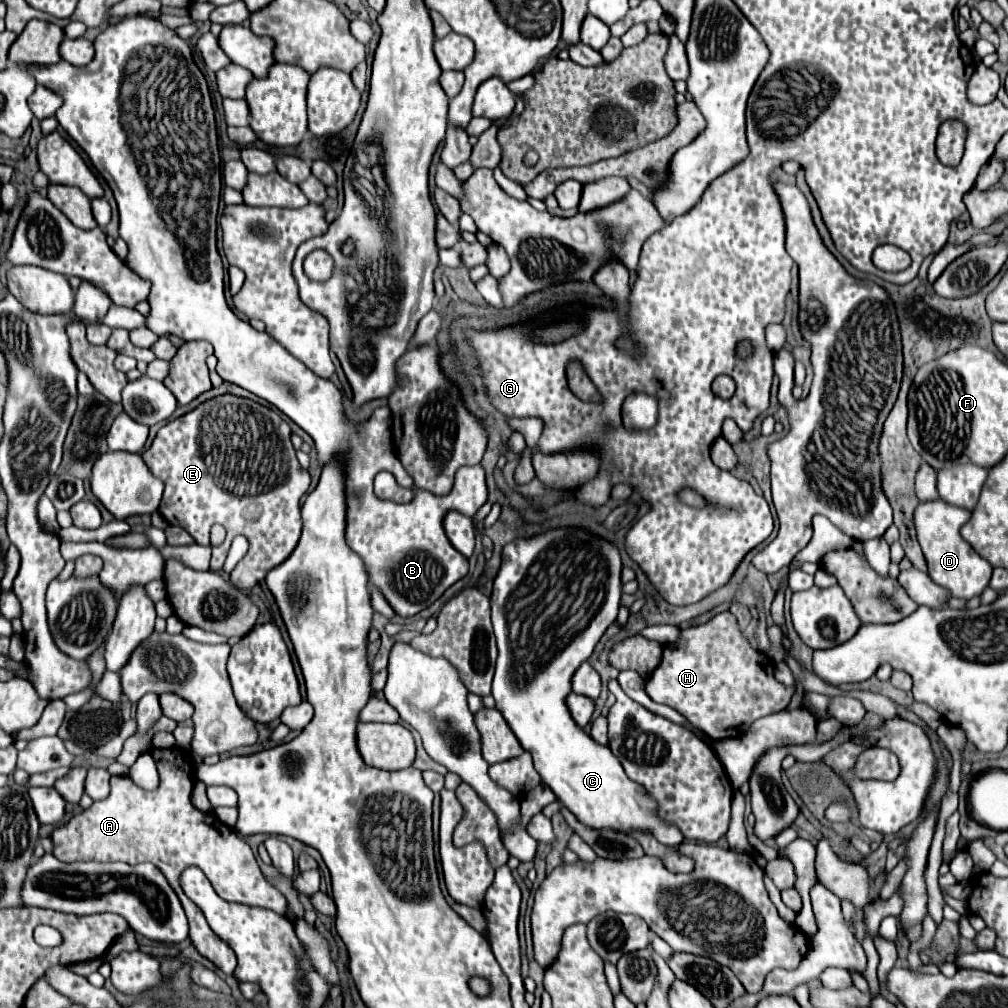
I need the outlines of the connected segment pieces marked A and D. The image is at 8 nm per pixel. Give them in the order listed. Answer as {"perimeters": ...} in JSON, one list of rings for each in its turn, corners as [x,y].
{"perimeters":[[[[171,746],[171,748],[153,748],[151,756],[153,756],[153,760],[157,764],[157,770],[159,770],[157,790],[153,790],[153,792],[143,790],[129,776],[111,776],[111,794],[109,794],[109,798],[105,798],[101,802],[93,802],[91,808],[83,810],[81,814],[73,816],[69,822],[65,822],[63,826],[59,826],[51,832],[53,856],[61,862],[127,862],[127,864],[151,862],[151,864],[155,864],[163,872],[163,876],[167,878],[171,888],[177,892],[177,896],[183,904],[183,910],[187,914],[189,928],[191,928],[189,938],[193,940],[199,954],[205,956],[207,960],[211,960],[221,972],[233,976],[235,954],[231,952],[231,948],[223,940],[219,940],[215,936],[215,932],[211,932],[211,928],[207,926],[207,922],[205,922],[203,914],[199,912],[199,908],[195,908],[191,904],[191,900],[183,894],[183,890],[179,886],[181,872],[191,864],[195,864],[195,866],[201,864],[205,876],[209,878],[209,882],[213,882],[219,896],[227,902],[243,902],[247,906],[269,908],[269,910],[275,910],[277,914],[285,914],[287,900],[275,886],[271,886],[263,878],[249,844],[245,840],[241,840],[239,836],[235,836],[229,826],[219,822],[219,818],[213,812],[201,812],[191,804],[191,788],[193,788],[193,780],[195,780],[195,776],[193,776],[195,774],[195,764],[193,764],[191,752],[183,750],[179,746]]],[[[931,500],[931,502],[921,502],[915,508],[915,530],[917,530],[917,540],[921,544],[921,550],[925,554],[927,566],[929,566],[929,576],[947,588],[951,596],[955,598],[973,598],[981,594],[991,578],[991,564],[983,560],[959,534],[959,528],[971,518],[971,512],[965,508],[951,506],[943,500]]]]}

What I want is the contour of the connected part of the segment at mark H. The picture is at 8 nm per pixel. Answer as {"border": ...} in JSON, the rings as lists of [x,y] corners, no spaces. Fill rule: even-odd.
{"border":[[[725,610],[703,626],[681,630],[677,642],[663,646],[663,660],[659,668],[651,674],[651,678],[645,682],[645,692],[653,702],[677,710],[693,726],[703,730],[711,740],[721,740],[741,736],[755,720],[785,710],[791,704],[797,690],[793,686],[787,688],[775,678],[773,660],[767,658],[763,652],[751,648],[749,640],[743,636],[737,624],[737,618],[729,610]]]}

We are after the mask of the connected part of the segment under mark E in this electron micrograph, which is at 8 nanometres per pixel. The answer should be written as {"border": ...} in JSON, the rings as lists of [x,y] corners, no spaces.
{"border":[[[225,394],[207,400],[189,414],[165,424],[157,432],[151,448],[143,452],[145,464],[159,480],[165,482],[159,512],[169,524],[177,524],[187,530],[201,546],[209,546],[209,530],[213,524],[223,524],[227,528],[225,542],[221,546],[213,546],[211,570],[221,570],[231,540],[235,536],[243,534],[249,540],[249,550],[245,558],[235,566],[229,576],[231,584],[235,584],[235,588],[239,590],[253,588],[255,584],[265,580],[271,568],[289,558],[301,536],[301,498],[307,492],[311,478],[309,472],[299,466],[289,434],[289,424],[275,410],[247,398]]]}

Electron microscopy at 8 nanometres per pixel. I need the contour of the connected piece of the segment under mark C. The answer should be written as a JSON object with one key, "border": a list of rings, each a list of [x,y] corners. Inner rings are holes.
{"border":[[[563,528],[563,530],[551,530],[551,532],[545,532],[541,536],[535,536],[535,538],[529,538],[529,540],[515,540],[511,544],[507,544],[503,548],[503,562],[501,562],[501,568],[499,568],[499,574],[493,582],[493,592],[491,592],[491,622],[493,622],[493,633],[497,636],[497,646],[499,646],[499,658],[497,658],[497,668],[495,668],[495,678],[493,678],[493,688],[491,688],[491,696],[495,698],[495,708],[503,714],[503,718],[507,720],[507,724],[513,728],[513,734],[519,738],[521,746],[531,752],[533,756],[533,762],[535,762],[535,768],[537,772],[541,774],[541,780],[555,792],[557,800],[569,808],[577,820],[581,820],[585,826],[589,828],[595,828],[595,830],[615,830],[615,832],[649,832],[653,838],[657,838],[661,844],[667,844],[667,846],[677,846],[683,842],[683,834],[679,832],[679,828],[675,824],[669,824],[669,822],[663,822],[655,812],[657,808],[657,802],[645,792],[645,788],[633,780],[627,778],[623,766],[619,764],[619,760],[613,756],[613,752],[607,748],[607,746],[601,746],[597,744],[595,740],[591,740],[589,734],[585,734],[573,720],[571,720],[571,714],[565,706],[565,696],[571,692],[571,674],[575,674],[575,668],[579,668],[579,664],[583,664],[595,644],[599,642],[599,638],[603,636],[603,632],[615,622],[617,618],[617,612],[619,612],[619,600],[621,600],[621,558],[619,558],[619,550],[605,542],[605,540],[599,540],[597,536],[593,534],[587,534],[583,530],[575,530],[575,528]],[[559,590],[565,590],[565,598],[569,602],[569,610],[551,610],[551,602],[555,600],[557,592]]]}

